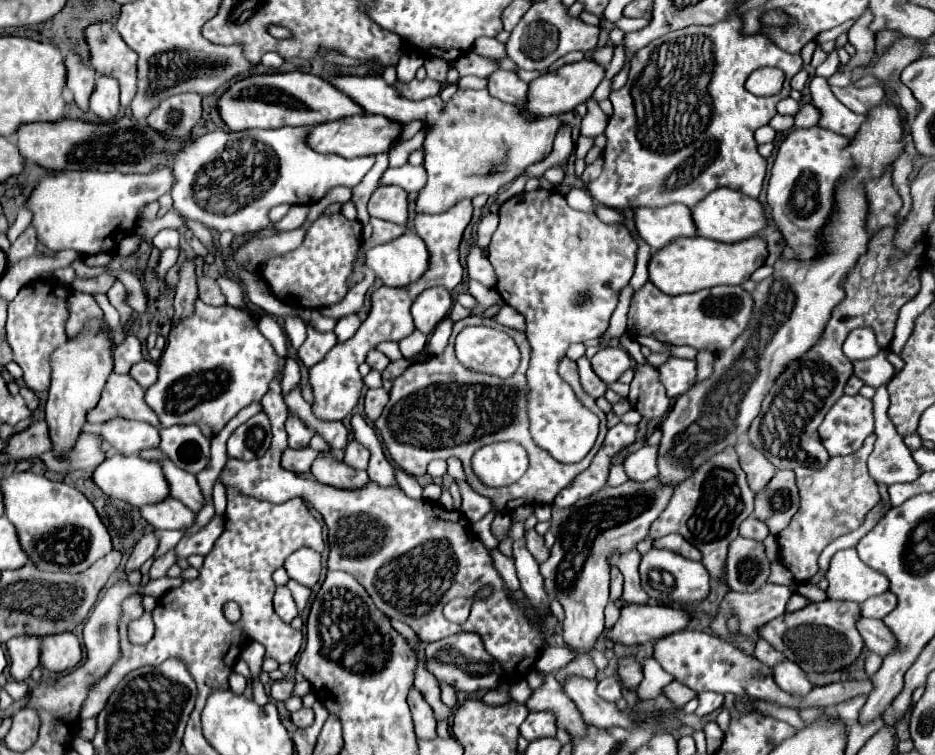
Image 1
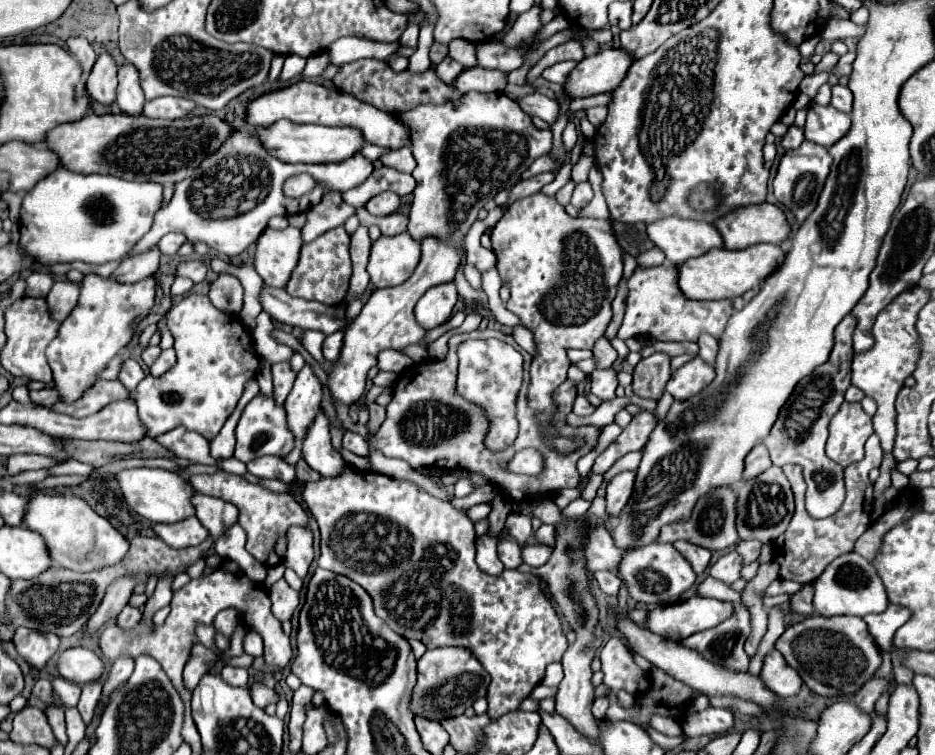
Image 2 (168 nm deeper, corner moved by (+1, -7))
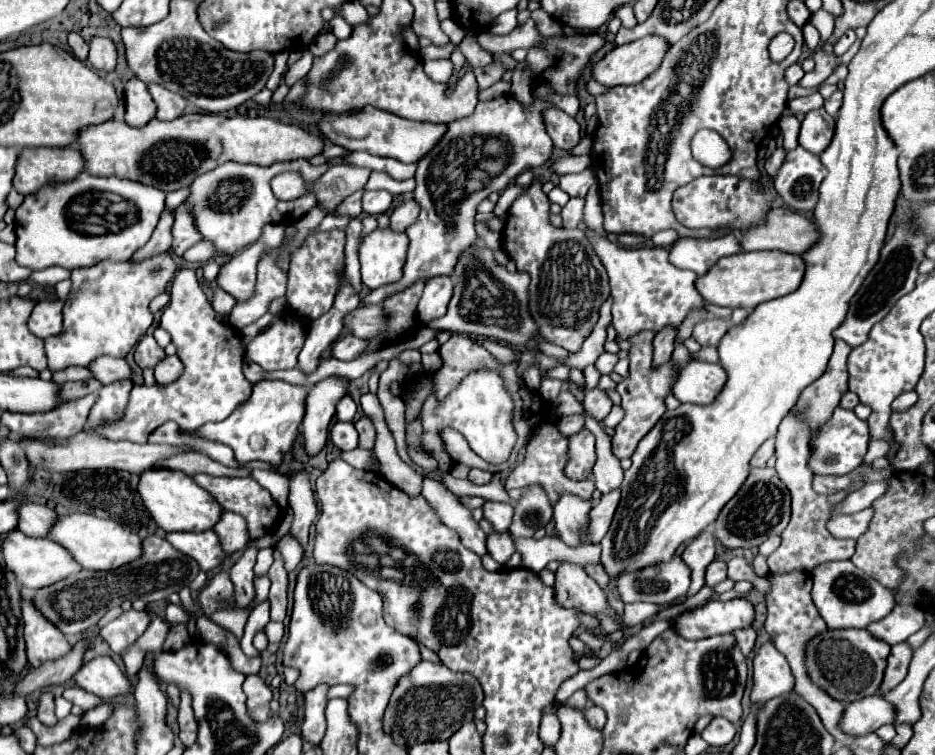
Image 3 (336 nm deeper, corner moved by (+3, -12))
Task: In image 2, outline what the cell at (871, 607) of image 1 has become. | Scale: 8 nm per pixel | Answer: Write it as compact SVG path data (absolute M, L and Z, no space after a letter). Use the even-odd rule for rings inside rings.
M888 605L886 611L882 613L872 613L872 615L864 615L864 621L868 625L870 635L876 639L878 647L882 651L890 651L892 649L892 637L896 633L896 629L906 623L906 619L910 617L910 611L906 607L900 605Z

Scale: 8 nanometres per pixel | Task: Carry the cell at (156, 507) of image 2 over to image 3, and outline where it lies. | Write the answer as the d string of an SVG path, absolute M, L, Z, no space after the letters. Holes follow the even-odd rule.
M152 468L140 476L138 492L148 508L150 516L156 524L166 532L196 532L196 530L210 530L222 516L220 504L216 504L214 496L200 488L188 474L170 468Z

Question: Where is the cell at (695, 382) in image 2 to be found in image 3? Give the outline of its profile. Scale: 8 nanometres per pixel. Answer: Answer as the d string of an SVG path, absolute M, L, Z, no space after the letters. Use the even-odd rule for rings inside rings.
M704 360L688 362L680 374L676 384L672 386L672 394L680 402L708 406L724 388L728 374L720 364L710 364Z

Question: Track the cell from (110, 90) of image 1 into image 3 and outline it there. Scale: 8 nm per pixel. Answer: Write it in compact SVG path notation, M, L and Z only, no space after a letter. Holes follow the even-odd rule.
M92 36L88 44L90 44L88 62L100 74L114 72L114 66L116 66L116 46L114 46L114 42L110 38L104 38L104 36Z

